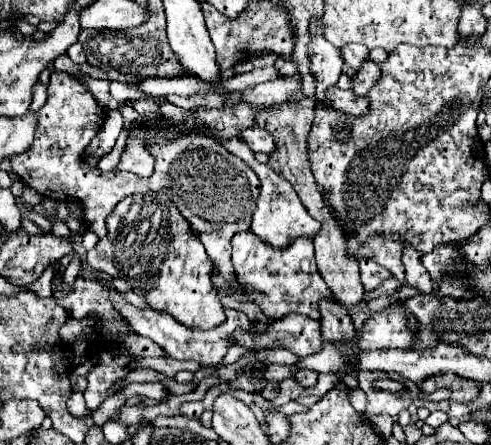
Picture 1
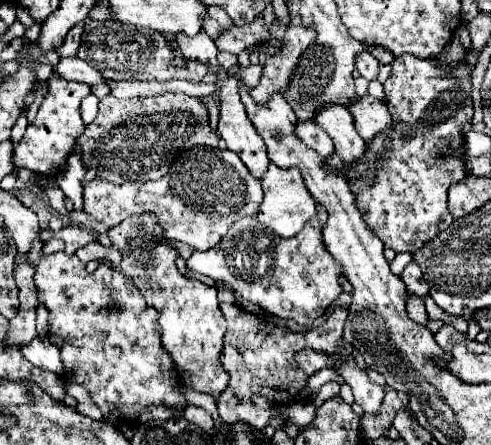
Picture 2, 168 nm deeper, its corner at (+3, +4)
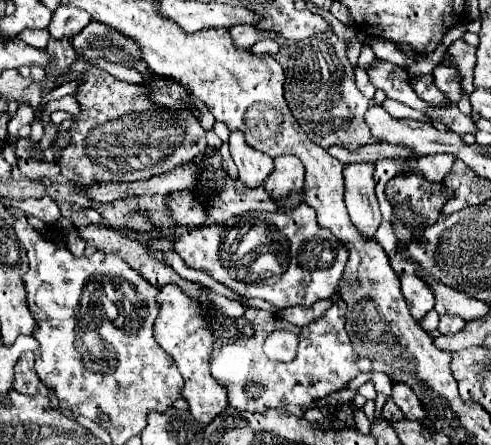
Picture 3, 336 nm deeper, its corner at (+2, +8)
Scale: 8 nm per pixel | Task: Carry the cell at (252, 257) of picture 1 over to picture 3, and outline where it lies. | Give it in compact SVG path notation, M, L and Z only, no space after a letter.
M305 202L287 214L249 212L225 226L185 232L175 242L175 252L189 268L203 270L233 292L267 300L279 310L289 306L313 308L317 300L337 294L349 260L345 246L331 232L319 228L315 210Z

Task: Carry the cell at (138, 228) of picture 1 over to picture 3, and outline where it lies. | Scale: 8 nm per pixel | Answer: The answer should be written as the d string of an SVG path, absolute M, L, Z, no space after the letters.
M165 284L163 288L159 288L157 304L159 304L159 316L155 320L155 338L161 344L161 348L173 356L185 380L183 398L189 402L189 412L201 424L209 424L227 406L227 388L219 384L209 372L209 354L211 354L211 344L215 340L213 328L211 324L207 324L203 308L199 308L199 304L195 304L195 300L183 294L181 288L175 284Z

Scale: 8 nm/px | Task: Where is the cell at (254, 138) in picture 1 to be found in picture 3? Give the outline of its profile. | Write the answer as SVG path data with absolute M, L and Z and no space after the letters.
M365 144L363 148L355 148L355 150L347 150L347 148L339 148L339 146L329 146L327 152L337 158L339 162L377 162L379 158L409 158L409 152L405 148L399 146L389 146L389 144Z

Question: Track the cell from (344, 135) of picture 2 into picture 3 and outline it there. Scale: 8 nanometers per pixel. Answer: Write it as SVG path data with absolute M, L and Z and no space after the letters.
M359 162L359 164L345 164L343 178L345 178L345 204L353 224L365 234L367 238L375 236L375 230L381 224L379 202L375 196L375 180L373 180L375 164Z

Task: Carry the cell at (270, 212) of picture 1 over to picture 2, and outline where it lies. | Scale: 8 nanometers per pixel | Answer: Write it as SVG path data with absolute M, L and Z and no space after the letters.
M270 164L266 176L262 178L262 190L264 190L264 202L260 204L258 220L266 228L270 228L276 236L290 238L298 234L312 216L316 216L316 200L306 190L306 184L298 168L278 168Z

